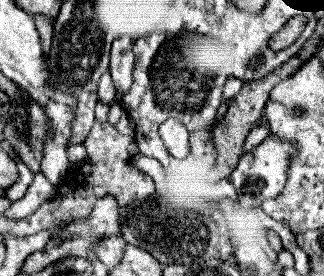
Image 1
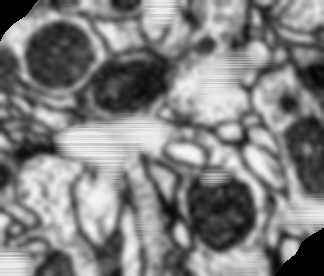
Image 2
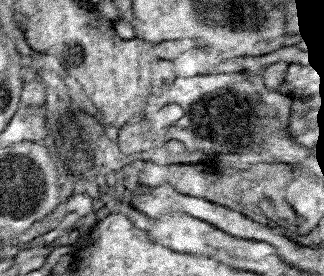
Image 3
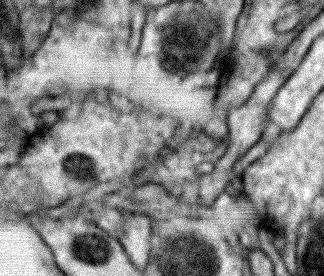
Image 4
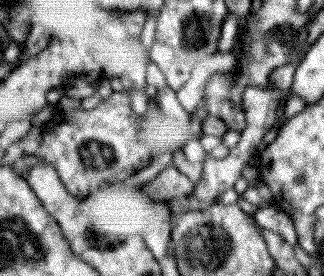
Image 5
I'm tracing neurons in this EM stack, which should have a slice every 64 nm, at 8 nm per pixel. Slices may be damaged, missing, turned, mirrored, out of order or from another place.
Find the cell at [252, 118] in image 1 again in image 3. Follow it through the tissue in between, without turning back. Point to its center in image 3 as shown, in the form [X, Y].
[239, 191]

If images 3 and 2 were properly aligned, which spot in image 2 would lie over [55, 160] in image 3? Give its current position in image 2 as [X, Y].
[100, 78]

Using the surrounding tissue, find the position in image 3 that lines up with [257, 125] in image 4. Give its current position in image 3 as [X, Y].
[166, 212]

